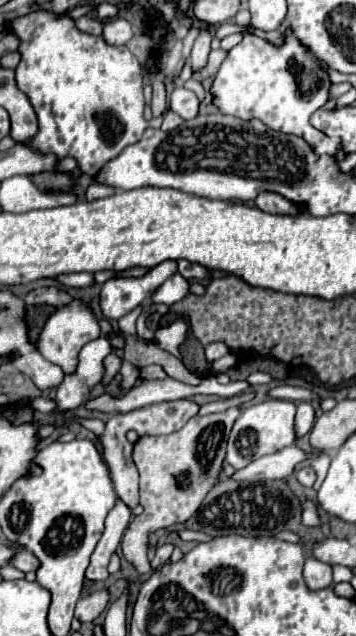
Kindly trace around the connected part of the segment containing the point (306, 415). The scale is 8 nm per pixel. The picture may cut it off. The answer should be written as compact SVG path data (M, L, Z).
M300 402L296 418L294 418L296 438L306 436L312 430L312 424L314 424L314 406L310 402Z

